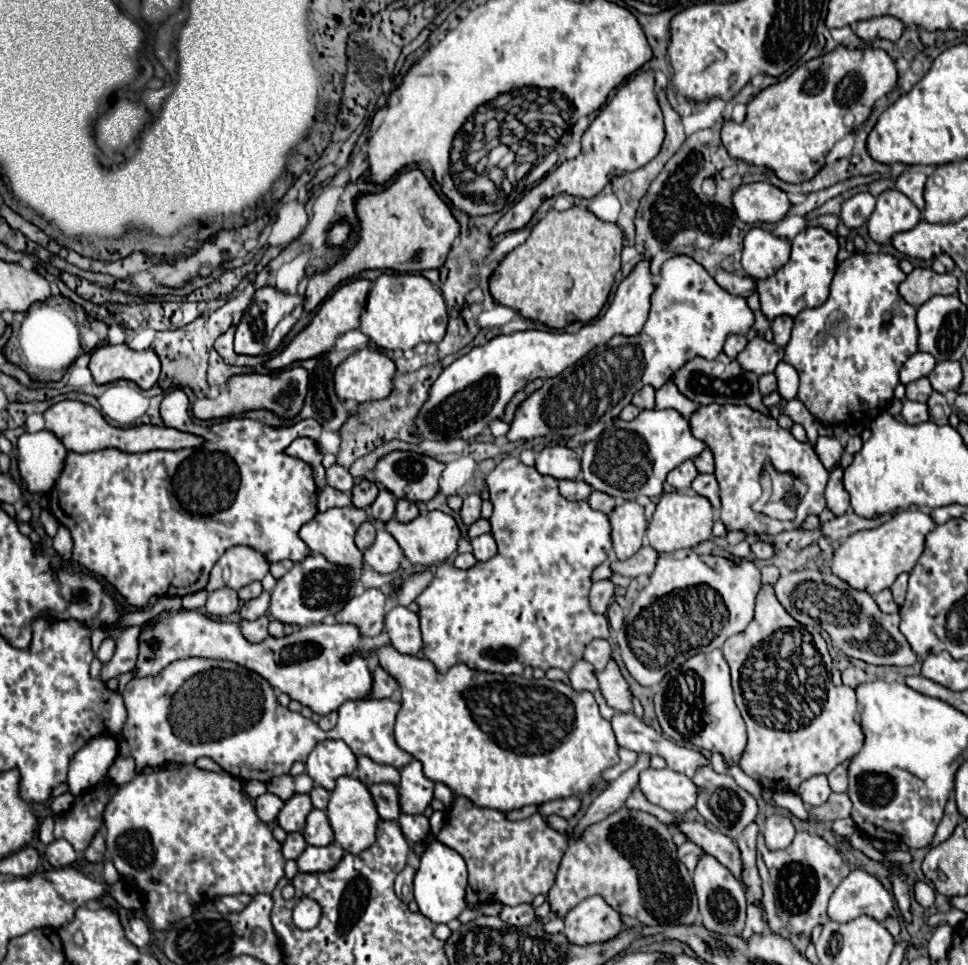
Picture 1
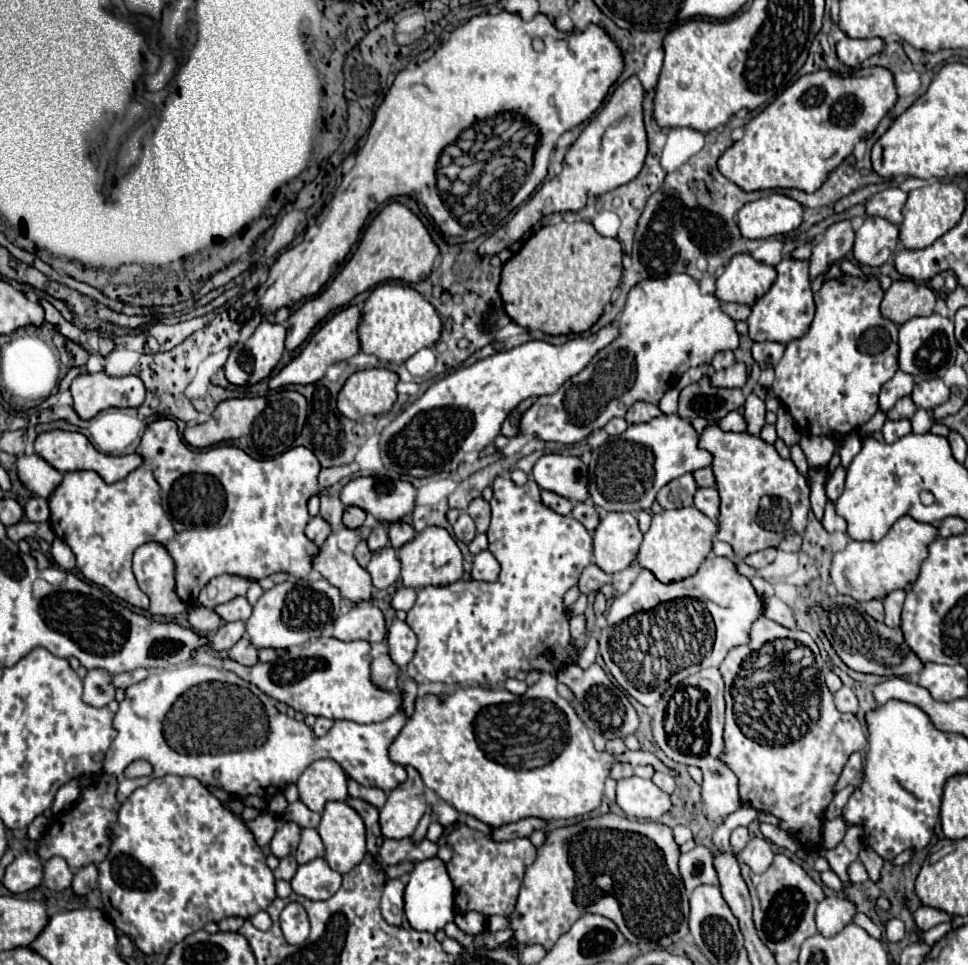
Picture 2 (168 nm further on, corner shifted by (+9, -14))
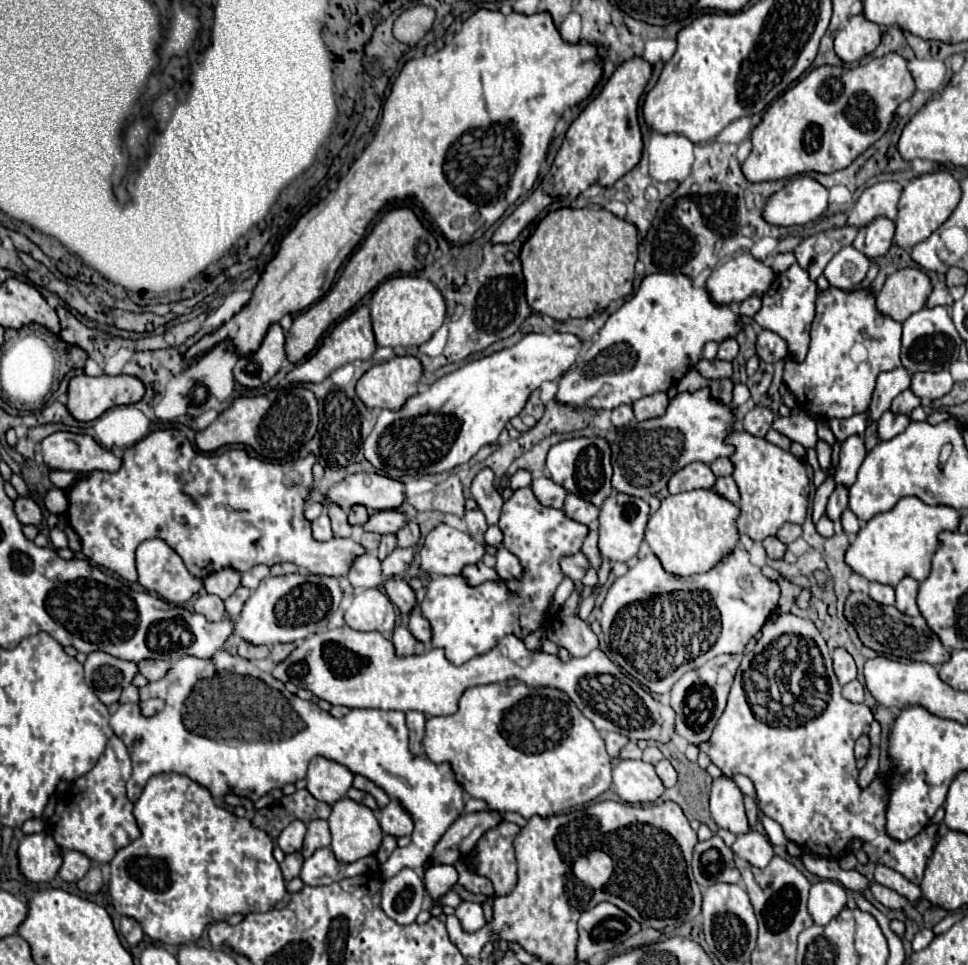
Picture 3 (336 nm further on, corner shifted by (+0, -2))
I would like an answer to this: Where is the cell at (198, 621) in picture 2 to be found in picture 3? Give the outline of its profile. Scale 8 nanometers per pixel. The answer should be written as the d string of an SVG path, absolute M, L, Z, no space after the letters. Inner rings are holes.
M204 590L198 594L196 602L194 602L194 610L198 614L204 614L208 620L212 622L218 622L222 618L226 618L226 608L224 608L224 602L218 598L218 596L212 596L212 594L206 594Z

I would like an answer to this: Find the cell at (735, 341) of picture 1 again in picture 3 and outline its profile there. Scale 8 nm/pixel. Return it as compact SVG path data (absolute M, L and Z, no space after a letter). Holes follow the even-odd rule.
M728 338L720 344L720 350L718 350L718 358L720 360L734 360L738 356L738 342L734 338Z

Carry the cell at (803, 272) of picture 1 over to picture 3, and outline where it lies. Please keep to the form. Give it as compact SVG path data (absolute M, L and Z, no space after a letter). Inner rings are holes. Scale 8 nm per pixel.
M792 264L784 274L778 274L774 280L776 290L768 290L762 296L762 308L756 314L756 324L764 330L772 330L780 334L790 348L788 356L794 356L796 360L802 360L808 352L810 342L810 324L814 320L814 304L816 304L816 282L810 280L806 270L802 270L798 264Z

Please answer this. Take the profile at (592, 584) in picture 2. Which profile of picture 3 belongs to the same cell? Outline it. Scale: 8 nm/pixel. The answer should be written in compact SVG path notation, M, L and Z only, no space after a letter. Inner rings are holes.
M578 552L576 556L562 558L560 566L562 566L562 572L564 572L568 578L572 578L574 582L578 582L578 580L582 580L582 578L586 576L586 570L590 568L590 562L588 562L588 558L586 558L582 552Z

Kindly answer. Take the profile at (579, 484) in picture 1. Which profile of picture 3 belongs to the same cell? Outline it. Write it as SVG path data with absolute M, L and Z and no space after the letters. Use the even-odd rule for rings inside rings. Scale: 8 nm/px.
M536 478L536 480L532 480L532 490L534 490L536 498L544 506L552 506L552 508L562 508L564 500L566 500L566 494L568 494L562 486L558 486L550 478Z

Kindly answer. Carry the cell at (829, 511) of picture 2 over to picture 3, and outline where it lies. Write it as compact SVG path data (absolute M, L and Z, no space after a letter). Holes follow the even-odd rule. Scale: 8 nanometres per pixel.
M844 512L842 514L842 520L840 520L840 524L842 524L842 528L844 528L844 532L846 534L856 534L858 530L860 530L860 520L852 514L852 512Z

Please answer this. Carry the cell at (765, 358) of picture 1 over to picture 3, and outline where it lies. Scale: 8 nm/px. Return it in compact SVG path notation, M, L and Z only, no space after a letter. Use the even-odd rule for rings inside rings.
M700 360L694 366L702 376L710 378L710 380L722 380L722 378L730 378L734 374L734 368L730 362L722 362L722 360Z

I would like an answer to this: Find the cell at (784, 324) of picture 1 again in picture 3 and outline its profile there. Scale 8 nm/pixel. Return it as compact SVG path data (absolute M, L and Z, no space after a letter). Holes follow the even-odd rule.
M762 330L758 334L756 350L758 350L758 358L764 362L778 362L778 360L784 360L788 356L786 340L770 330Z

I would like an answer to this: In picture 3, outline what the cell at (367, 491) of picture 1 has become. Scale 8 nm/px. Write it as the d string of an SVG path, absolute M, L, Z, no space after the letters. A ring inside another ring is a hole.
M352 506L348 512L348 522L350 524L364 524L368 520L368 510L366 506Z

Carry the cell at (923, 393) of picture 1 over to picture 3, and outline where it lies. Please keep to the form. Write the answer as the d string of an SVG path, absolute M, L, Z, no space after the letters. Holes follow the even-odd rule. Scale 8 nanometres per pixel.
M904 390L892 402L892 412L896 414L910 414L916 406L920 406L920 398L912 390Z

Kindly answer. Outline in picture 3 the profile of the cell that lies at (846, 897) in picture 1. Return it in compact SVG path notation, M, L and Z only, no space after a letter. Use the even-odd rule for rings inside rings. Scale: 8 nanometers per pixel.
M822 880L814 884L810 890L808 910L816 924L826 926L832 918L836 918L846 908L846 902L848 902L848 896L842 884Z

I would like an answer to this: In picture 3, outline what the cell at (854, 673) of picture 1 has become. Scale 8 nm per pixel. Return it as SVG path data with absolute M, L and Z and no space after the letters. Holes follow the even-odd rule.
M858 680L848 682L842 686L842 696L850 702L864 702L864 686Z

